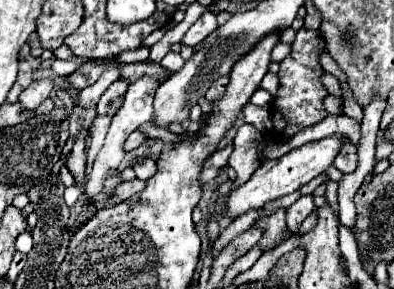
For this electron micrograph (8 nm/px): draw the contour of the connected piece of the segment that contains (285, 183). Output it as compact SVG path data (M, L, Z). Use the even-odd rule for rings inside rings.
M335 134L331 138L323 138L323 140L317 140L317 142L303 144L301 148L295 148L295 150L287 152L285 156L281 156L277 160L261 162L261 166L253 172L253 176L245 184L233 188L229 192L229 196L223 202L217 204L219 214L227 216L227 218L237 218L237 216L241 216L241 214L245 214L249 210L261 210L271 200L277 200L277 198L281 198L285 194L295 192L299 186L303 186L309 180L313 180L315 176L323 174L327 170L327 166L333 164L335 154L339 152L339 138L343 138L343 136Z

